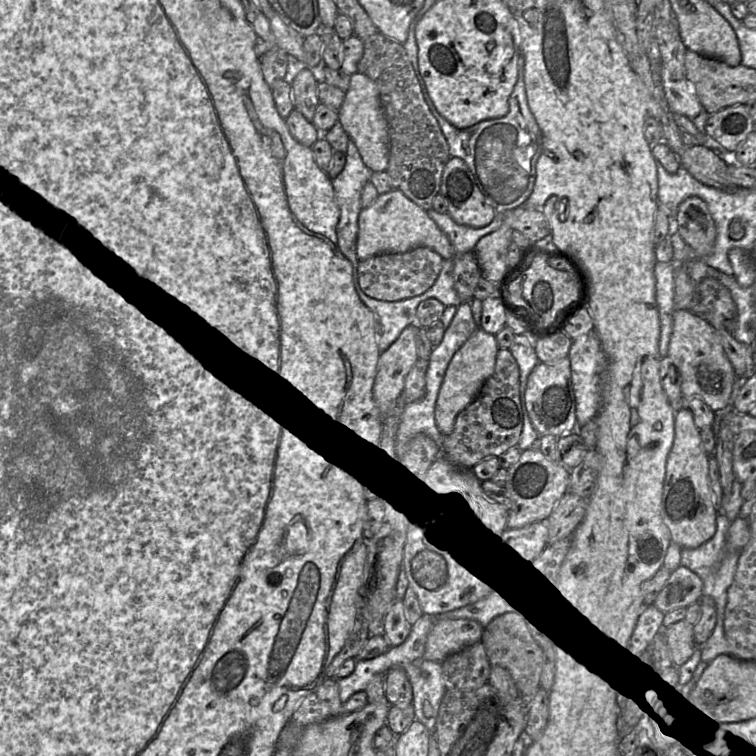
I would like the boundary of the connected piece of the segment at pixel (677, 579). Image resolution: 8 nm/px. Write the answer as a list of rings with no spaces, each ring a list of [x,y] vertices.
[[[680,565],[672,572],[653,605],[666,614],[677,608],[687,608],[703,596],[702,579],[686,566]]]

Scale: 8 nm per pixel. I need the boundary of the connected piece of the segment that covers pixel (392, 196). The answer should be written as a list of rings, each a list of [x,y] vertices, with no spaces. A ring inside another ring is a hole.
[[[392,189],[379,195],[371,206],[361,210],[356,244],[359,261],[381,253],[405,253],[416,247],[428,247],[443,259],[453,259],[456,255],[448,236],[428,216],[427,211],[399,190]]]

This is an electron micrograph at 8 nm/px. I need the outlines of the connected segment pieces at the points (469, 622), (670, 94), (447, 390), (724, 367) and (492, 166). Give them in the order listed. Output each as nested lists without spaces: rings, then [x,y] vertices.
[[[437,618],[427,637],[425,657],[443,663],[448,656],[482,641],[484,630],[474,619]]]
[[[663,67],[662,82],[665,97],[673,114],[681,114],[691,120],[700,114],[703,106],[690,80],[674,79],[672,74]]]
[[[478,327],[453,355],[447,367],[435,406],[435,422],[444,436],[451,434],[458,414],[473,402],[486,380],[493,374],[498,351],[496,336]]]
[[[676,309],[667,357],[673,360],[680,371],[684,396],[701,397],[714,412],[728,407],[737,376],[725,354],[717,330],[708,322],[689,310]]]
[[[521,54],[517,82],[509,98],[509,112],[504,117],[484,120],[465,129],[458,129],[443,118],[430,96],[422,91],[447,140],[450,156],[459,157],[467,164],[485,200],[498,214],[519,207],[528,200],[534,189],[536,165],[542,153],[542,134],[527,102],[524,65]]]

